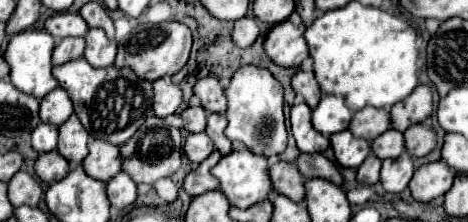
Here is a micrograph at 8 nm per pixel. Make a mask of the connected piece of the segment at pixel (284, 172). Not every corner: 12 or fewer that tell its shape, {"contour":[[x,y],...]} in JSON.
{"contour":[[293,163],[269,169],[273,187],[293,201],[305,199],[305,177]]}

